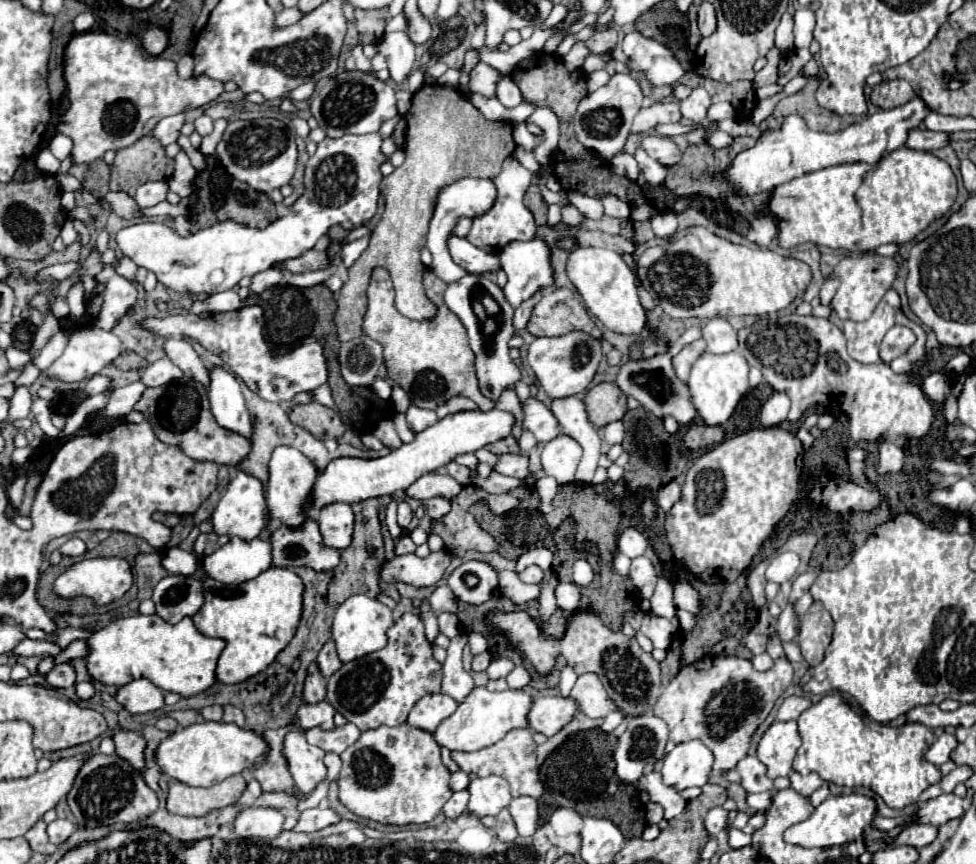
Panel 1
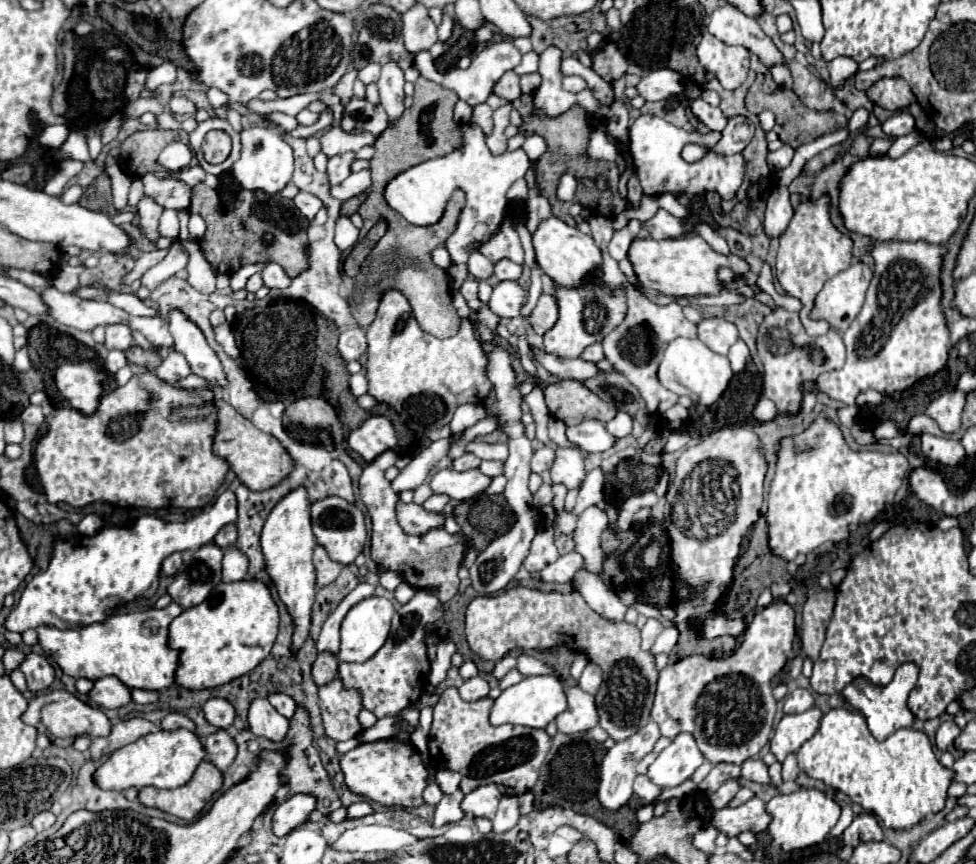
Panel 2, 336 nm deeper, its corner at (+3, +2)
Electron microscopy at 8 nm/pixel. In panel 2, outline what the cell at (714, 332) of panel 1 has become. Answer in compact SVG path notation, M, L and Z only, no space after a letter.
M702 319L698 323L698 339L718 355L726 355L738 339L738 329L726 319Z

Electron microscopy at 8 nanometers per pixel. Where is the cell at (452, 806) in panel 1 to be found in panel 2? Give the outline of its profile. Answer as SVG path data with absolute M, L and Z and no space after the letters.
M458 789L450 795L444 795L440 799L440 803L436 805L436 813L434 813L434 827L442 827L448 823L456 823L464 817L464 811L460 809L460 803L464 799L464 793Z

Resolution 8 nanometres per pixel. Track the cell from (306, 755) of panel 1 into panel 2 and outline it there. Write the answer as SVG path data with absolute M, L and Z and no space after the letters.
M254 699L248 709L248 725L254 735L282 741L288 731L288 719L282 717L266 699Z

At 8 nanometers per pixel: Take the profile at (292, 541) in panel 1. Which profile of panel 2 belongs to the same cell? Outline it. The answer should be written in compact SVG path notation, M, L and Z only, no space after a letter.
M318 545L318 547L314 549L314 567L316 567L316 575L318 575L318 579L316 579L318 587L326 587L326 585L330 585L330 583L340 575L340 571L342 571L344 565L332 561L332 559L328 557L326 549Z

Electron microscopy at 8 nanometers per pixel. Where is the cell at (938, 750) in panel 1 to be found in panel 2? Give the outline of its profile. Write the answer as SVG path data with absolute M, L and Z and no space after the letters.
M944 721L940 725L940 729L936 731L936 747L940 751L946 751L954 743L958 733L960 733L960 729L958 729L958 725L954 721Z

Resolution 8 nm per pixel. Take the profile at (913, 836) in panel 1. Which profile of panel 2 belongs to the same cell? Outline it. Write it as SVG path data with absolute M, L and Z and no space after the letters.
M860 813L858 817L854 817L850 827L842 835L844 845L850 845L850 847L858 847L860 843L882 841L882 839L884 839L884 833L882 833L876 817L870 813Z

